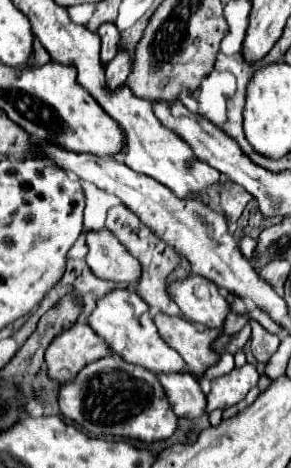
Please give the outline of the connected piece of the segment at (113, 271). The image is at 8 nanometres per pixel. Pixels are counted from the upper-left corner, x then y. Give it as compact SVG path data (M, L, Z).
M92 231L86 237L88 241L88 257L92 273L100 279L114 283L138 283L142 267L140 263L126 251L124 245L108 231Z

